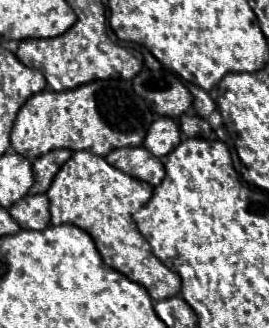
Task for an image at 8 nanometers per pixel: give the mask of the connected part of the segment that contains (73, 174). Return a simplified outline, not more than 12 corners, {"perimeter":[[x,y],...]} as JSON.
{"perimeter":[[83,150],[47,190],[51,224],[85,230],[153,300],[181,278],[131,214],[153,188]]}

